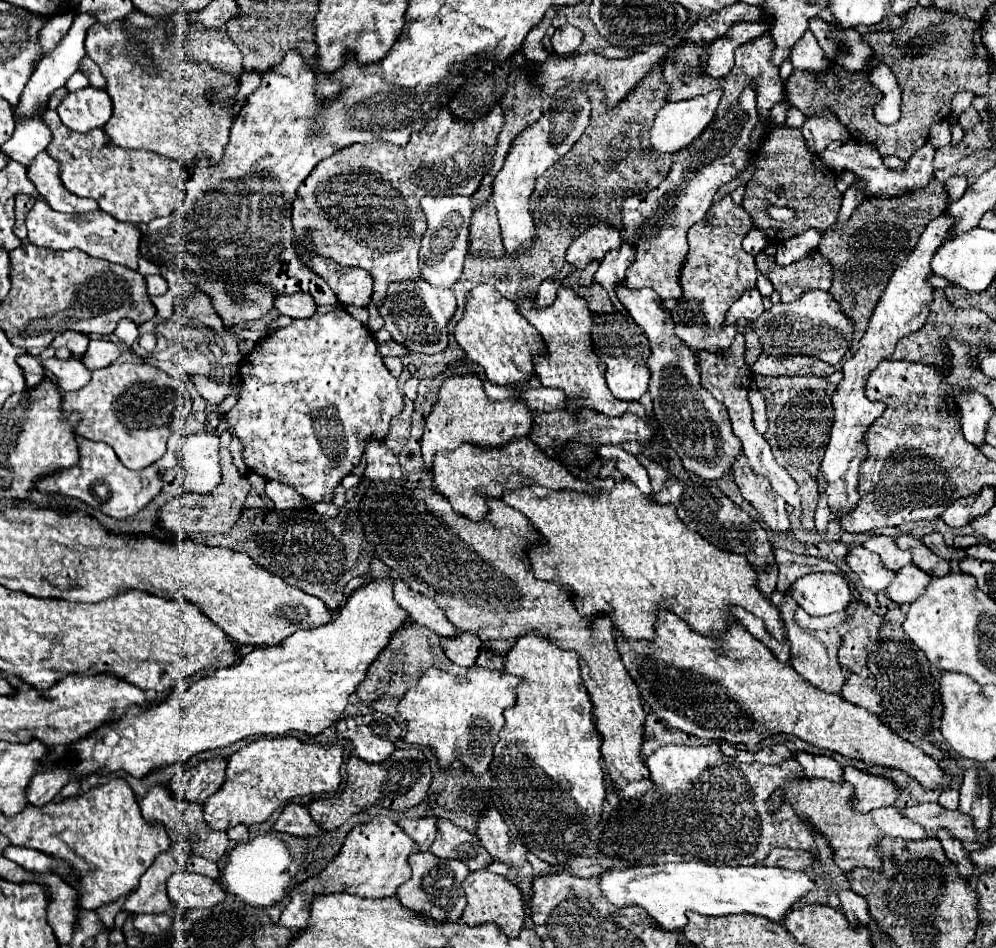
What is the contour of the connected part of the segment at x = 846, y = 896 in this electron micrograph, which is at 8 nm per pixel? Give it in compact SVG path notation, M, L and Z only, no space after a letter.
M839 892L839 900L851 926L869 926L871 916L869 916L865 898L861 898L855 892Z

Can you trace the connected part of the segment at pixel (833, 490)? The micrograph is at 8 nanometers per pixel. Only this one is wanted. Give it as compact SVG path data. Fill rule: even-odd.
M949 214L937 216L927 224L917 246L909 254L909 258L903 260L895 268L893 276L889 278L889 284L887 284L881 300L873 312L873 320L869 322L869 328L867 328L865 336L861 338L859 350L855 352L855 356L851 360L847 360L843 364L843 380L837 384L837 390L831 400L833 410L835 410L831 440L827 444L825 458L821 462L821 470L825 472L825 476L829 480L825 494L829 498L829 508L833 514L849 512L859 502L859 494L857 494L859 468L861 468L861 462L865 460L865 452L867 452L863 436L865 436L869 424L873 424L875 416L885 410L885 404L867 400L867 396L863 392L865 380L867 380L869 372L879 362L887 360L893 354L893 348L899 338L909 336L909 332L915 332L917 328L921 328L925 324L925 320L929 316L929 306L933 302L933 286L929 284L929 278L933 276L931 258L937 252L937 248L945 242L949 232L953 230L953 224L955 224L955 220Z

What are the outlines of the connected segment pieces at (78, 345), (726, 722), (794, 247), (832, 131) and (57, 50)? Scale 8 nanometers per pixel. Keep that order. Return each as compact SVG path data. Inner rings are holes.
M63 332L61 336L57 336L51 346L57 350L61 346L65 346L73 356L81 356L81 352L85 352L89 344L89 338L87 336L81 336L79 332Z
M661 610L657 616L655 642L627 642L621 634L613 632L617 638L617 648L621 652L621 660L641 690L643 700L651 706L651 710L663 718L671 728L683 730L697 738L707 740L723 740L733 744L755 746L771 734L793 734L817 748L837 752L845 758L857 758L865 764L875 764L883 768L895 768L915 778L923 790L951 788L951 776L943 772L943 768L927 756L921 748L903 740L895 732L891 732L877 716L869 716L859 706L849 704L839 694L829 694L813 684L809 684L803 676L799 676L791 666L781 664L773 652L753 638L741 624L733 624L729 632L723 634L721 640L709 640L697 632L693 632L679 616Z
M807 230L807 232L803 232L801 236L789 238L787 242L779 244L779 246L777 246L777 254L775 254L777 264L789 266L789 264L797 262L799 258L807 256L811 250L817 248L819 238L821 238L821 234L817 234L817 232L813 232L813 230Z
M827 110L821 114L827 114L827 116L813 116L805 122L805 128L801 128L807 148L809 146L815 148L813 152L817 152L817 154L821 154L827 148L827 144L833 140L839 140L845 144L851 138L847 128L835 116L831 116L833 112Z
M77 12L77 14L75 14L75 20L73 20L69 32L59 40L59 44L57 44L51 52L47 52L47 54L41 58L37 70L31 74L31 78L29 78L25 90L23 90L23 96L21 96L21 104L17 106L17 112L19 112L21 116L29 116L33 110L37 110L37 108L41 108L43 104L47 104L47 102L49 102L49 96L51 96L57 88L61 88L73 72L79 70L79 62L81 62L83 56L85 56L85 34L87 34L89 26L95 24L95 22L97 22L97 18L95 18L95 14L91 14L91 12Z

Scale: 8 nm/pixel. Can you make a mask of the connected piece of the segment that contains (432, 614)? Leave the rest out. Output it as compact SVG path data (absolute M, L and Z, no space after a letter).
M401 580L395 582L395 596L397 596L397 602L401 604L401 608L411 614L415 624L427 626L429 630L433 630L435 634L439 634L443 638L453 638L459 634L459 630L449 622L445 612L433 600L413 592L405 582L401 582Z

